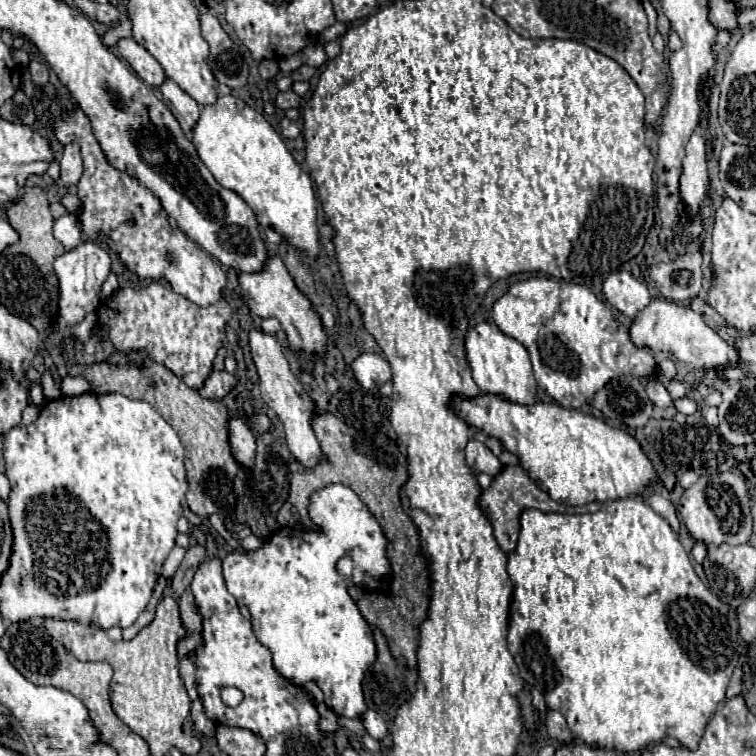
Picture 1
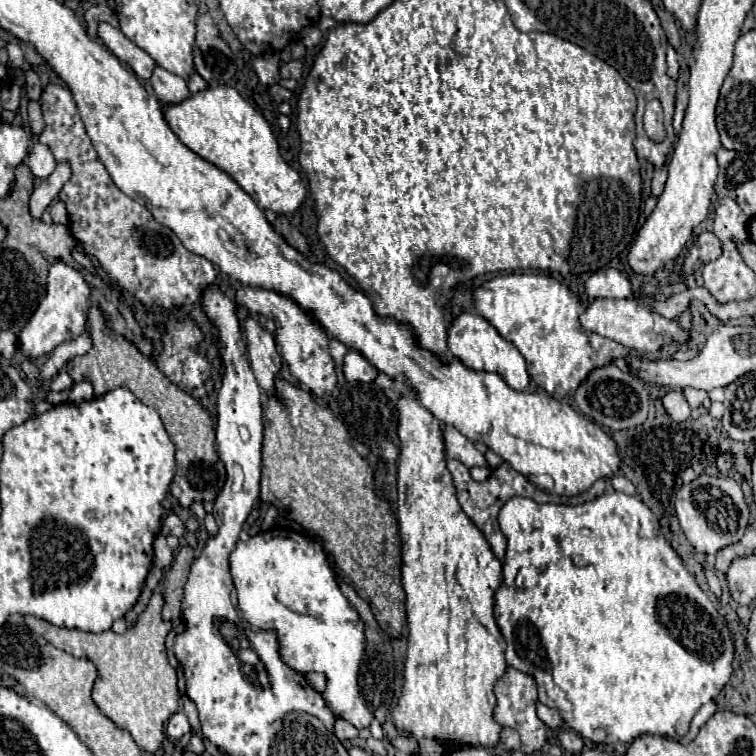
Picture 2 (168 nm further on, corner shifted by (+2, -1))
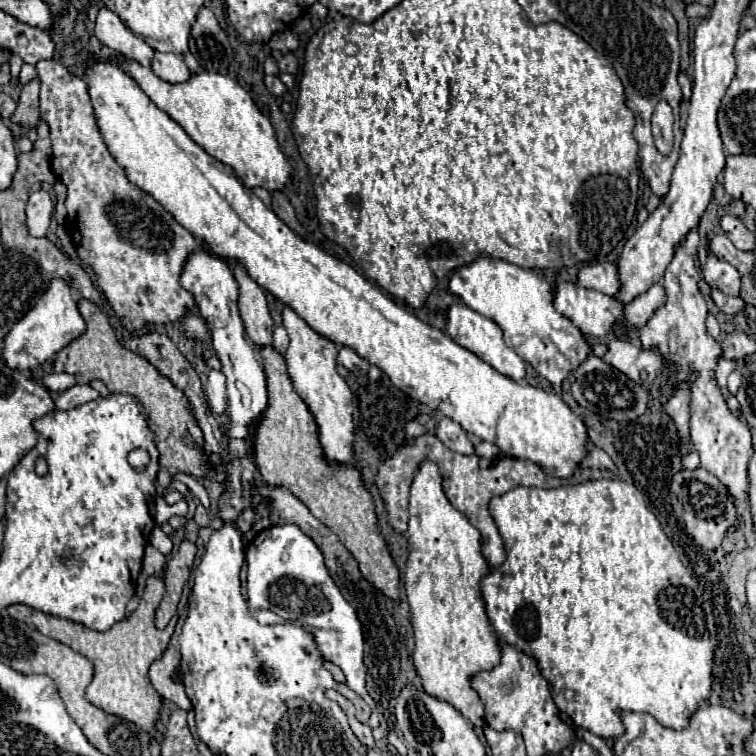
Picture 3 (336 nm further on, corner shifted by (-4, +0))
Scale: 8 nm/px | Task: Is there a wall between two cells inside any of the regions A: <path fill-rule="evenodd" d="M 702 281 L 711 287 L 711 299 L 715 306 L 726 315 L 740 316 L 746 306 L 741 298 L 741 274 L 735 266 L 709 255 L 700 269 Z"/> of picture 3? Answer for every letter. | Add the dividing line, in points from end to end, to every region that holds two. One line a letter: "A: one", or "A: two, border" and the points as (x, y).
A: two, border (712, 289), (719, 289), (727, 295), (739, 296)

